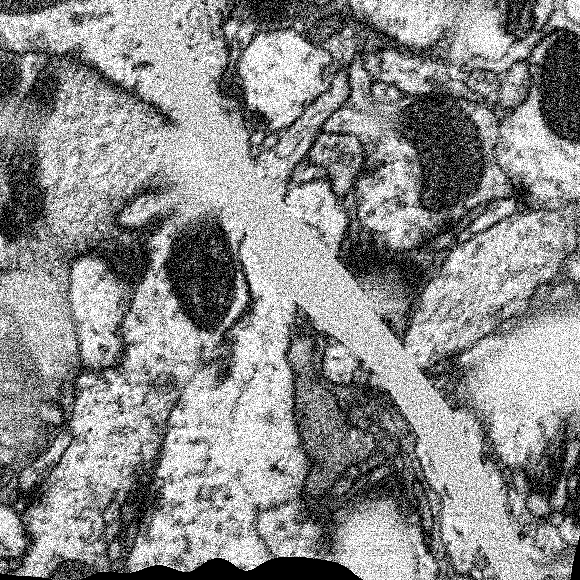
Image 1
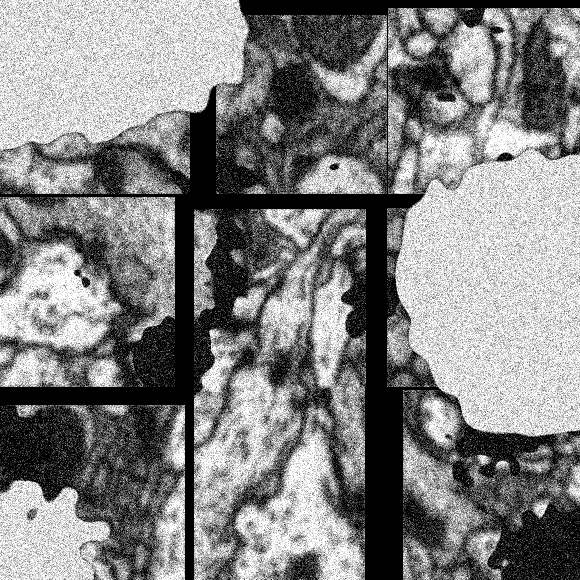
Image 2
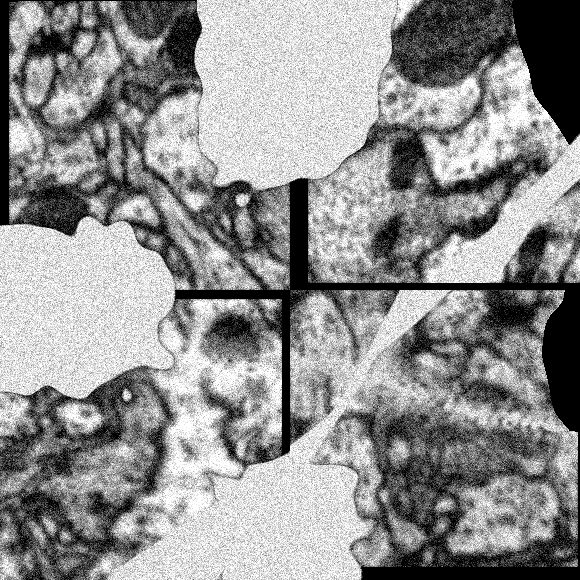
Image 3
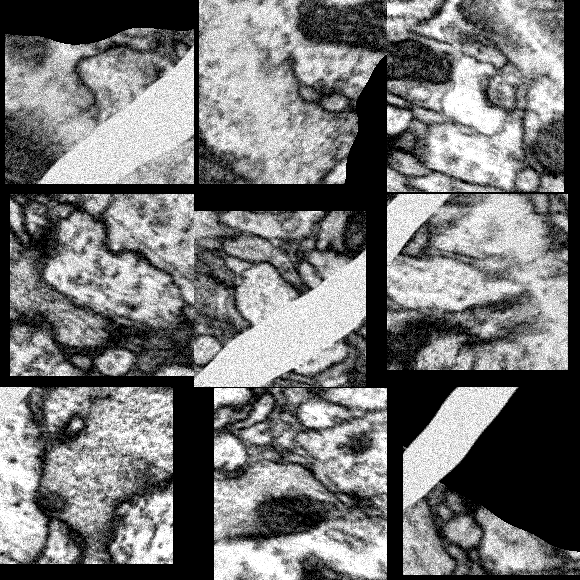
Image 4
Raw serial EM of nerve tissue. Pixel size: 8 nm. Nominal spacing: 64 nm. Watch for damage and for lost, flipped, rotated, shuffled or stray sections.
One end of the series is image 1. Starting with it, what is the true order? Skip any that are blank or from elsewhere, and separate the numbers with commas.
1, 3, 2, 4

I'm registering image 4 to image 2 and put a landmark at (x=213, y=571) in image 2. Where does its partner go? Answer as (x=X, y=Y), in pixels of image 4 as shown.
(x=298, y=100)

